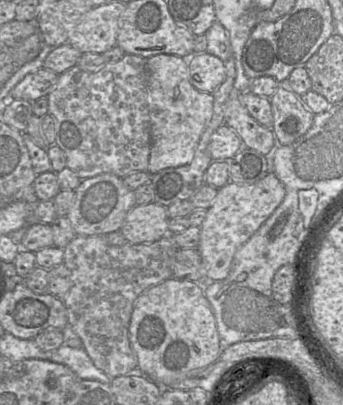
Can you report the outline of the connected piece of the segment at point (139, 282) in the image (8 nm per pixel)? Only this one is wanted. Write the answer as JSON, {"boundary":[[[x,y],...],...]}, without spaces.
{"boundary":[[[76,235],[64,248],[63,264],[71,271],[71,287],[62,299],[68,324],[82,340],[94,365],[111,378],[138,372],[137,358],[129,340],[133,306],[145,290],[172,278],[172,258],[177,249],[170,235],[149,244],[126,242],[121,246],[108,244],[105,235]]]}

